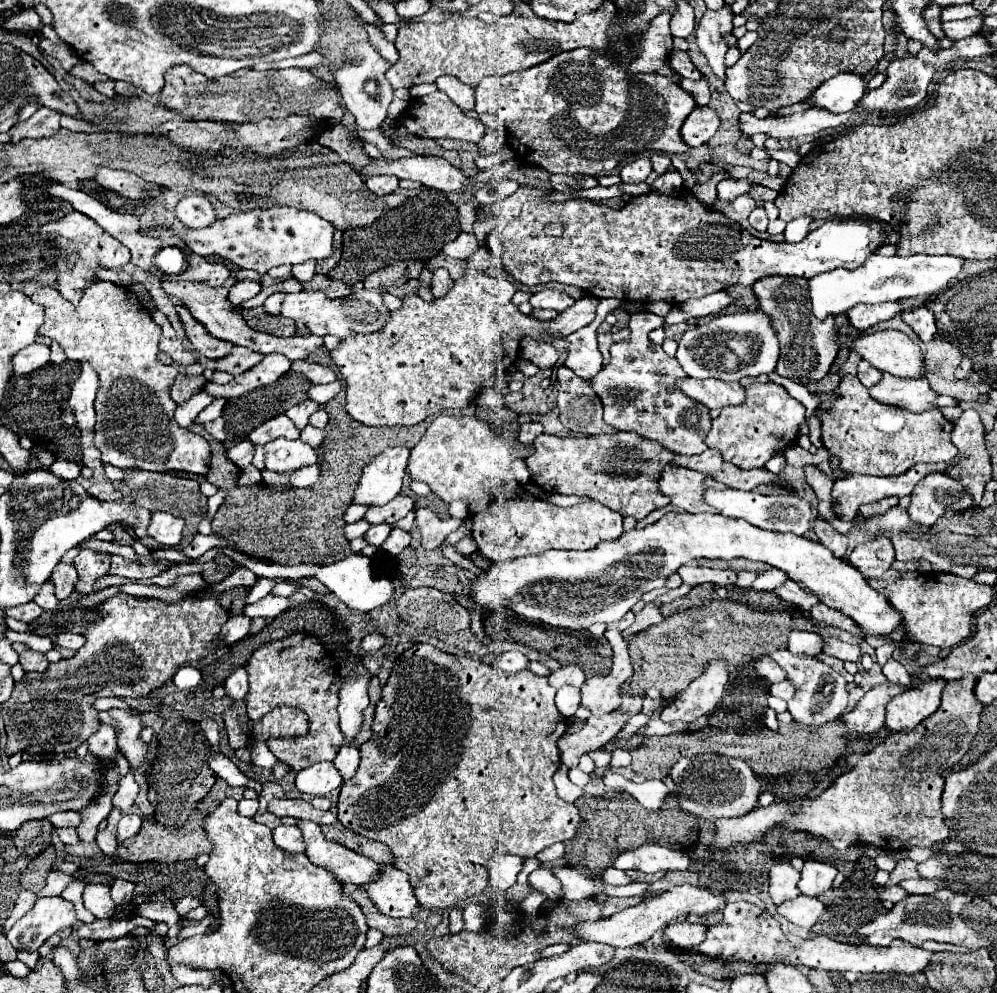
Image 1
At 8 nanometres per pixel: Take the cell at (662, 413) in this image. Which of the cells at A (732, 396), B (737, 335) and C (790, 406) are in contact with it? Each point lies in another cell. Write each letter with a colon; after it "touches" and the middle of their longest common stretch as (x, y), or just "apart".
A: touches (687, 395)
B: touches (681, 366)
C: touches (707, 434)

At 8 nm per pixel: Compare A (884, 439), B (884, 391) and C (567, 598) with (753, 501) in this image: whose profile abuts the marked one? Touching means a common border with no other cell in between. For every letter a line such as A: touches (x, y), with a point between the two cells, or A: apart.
A: apart
B: apart
C: touches (759, 527)

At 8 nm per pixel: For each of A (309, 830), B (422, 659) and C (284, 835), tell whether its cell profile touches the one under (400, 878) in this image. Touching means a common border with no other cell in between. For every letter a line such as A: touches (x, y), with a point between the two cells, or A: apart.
A: touches (376, 879)
B: touches (410, 882)
C: apart

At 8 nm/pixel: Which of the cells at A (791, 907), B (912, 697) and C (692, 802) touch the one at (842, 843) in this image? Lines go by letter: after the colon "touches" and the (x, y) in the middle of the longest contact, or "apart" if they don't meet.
A: apart
B: touches (927, 716)
C: touches (736, 817)

